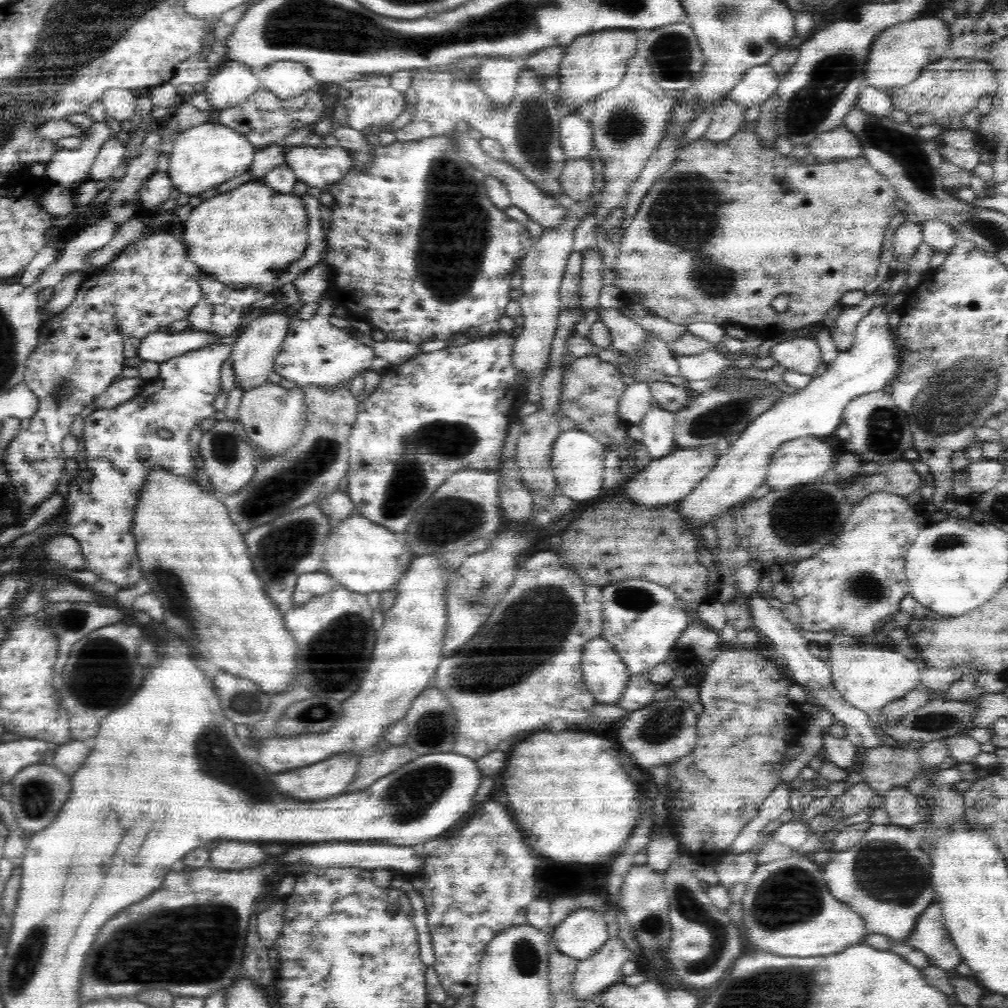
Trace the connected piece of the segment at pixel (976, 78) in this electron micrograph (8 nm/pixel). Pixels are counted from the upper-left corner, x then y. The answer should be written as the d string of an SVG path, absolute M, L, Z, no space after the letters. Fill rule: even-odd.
M939 58L938 62L931 63L922 70L916 81L902 86L902 88L893 88L889 90L894 109L904 111L910 117L909 123L913 127L921 126L946 126L948 131L964 129L964 115L970 111L976 111L979 100L986 96L994 96L998 90L995 71L985 59L978 58L960 58L946 59Z

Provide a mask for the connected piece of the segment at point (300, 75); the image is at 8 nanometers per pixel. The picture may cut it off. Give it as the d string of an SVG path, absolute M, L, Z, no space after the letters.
M279 61L267 65L257 76L262 88L273 92L278 99L292 98L316 86L316 80L301 63Z

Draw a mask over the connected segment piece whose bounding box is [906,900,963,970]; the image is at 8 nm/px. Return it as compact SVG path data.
M938 900L918 917L917 923L906 940L907 944L918 948L932 959L932 964L944 969L952 969L963 962L962 955L950 938Z

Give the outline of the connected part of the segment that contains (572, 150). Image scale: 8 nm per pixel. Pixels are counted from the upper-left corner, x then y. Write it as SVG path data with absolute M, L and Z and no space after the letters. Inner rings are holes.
M580 110L565 113L561 119L561 145L568 159L594 153L592 127Z

